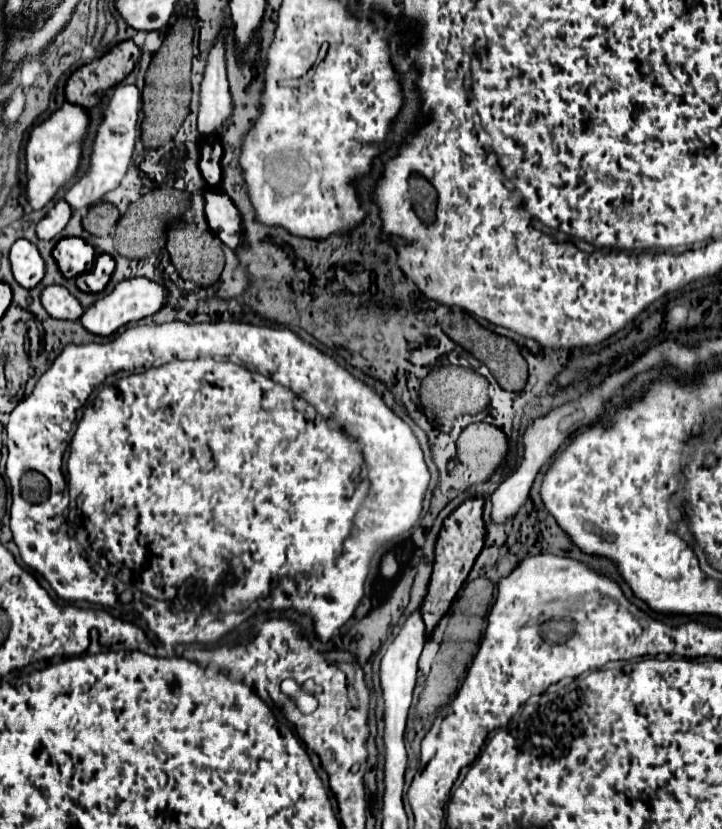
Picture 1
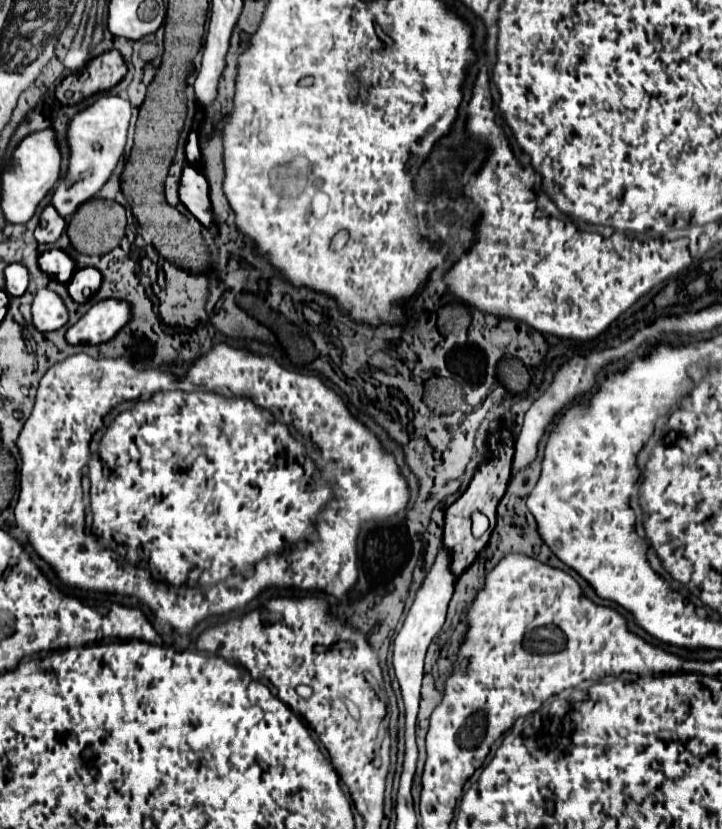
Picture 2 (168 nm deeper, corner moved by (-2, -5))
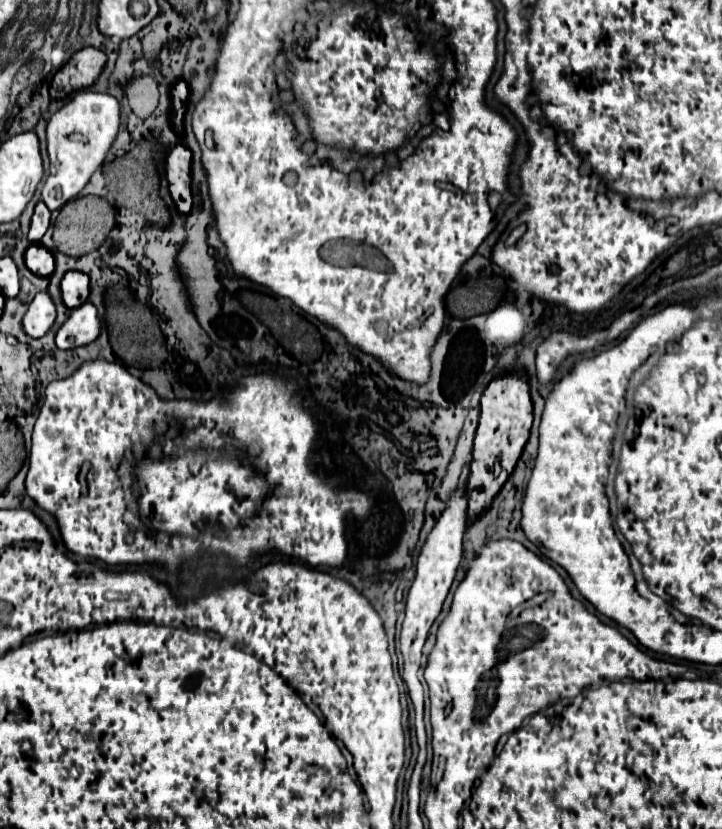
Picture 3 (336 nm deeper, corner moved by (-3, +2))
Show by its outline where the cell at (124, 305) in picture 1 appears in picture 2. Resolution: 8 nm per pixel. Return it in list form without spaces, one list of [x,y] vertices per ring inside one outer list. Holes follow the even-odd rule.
[[[107,299],[95,303],[75,325],[67,329],[69,345],[99,345],[115,337],[115,333],[131,321],[131,307],[123,301]]]

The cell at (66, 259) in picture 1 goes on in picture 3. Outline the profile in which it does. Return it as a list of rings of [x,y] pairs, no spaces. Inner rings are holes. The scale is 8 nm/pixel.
[[[32,244],[24,254],[26,266],[38,274],[38,276],[50,276],[56,270],[56,260],[50,250],[46,250],[42,244]]]

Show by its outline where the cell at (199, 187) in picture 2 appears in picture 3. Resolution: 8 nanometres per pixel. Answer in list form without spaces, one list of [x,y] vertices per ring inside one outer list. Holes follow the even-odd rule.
[[[170,146],[166,158],[166,174],[170,182],[170,194],[178,212],[188,214],[192,210],[192,152],[186,146]]]

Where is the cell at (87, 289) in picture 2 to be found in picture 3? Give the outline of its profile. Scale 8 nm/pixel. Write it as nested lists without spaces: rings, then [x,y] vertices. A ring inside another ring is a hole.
[[[72,270],[72,272],[66,272],[66,276],[62,278],[60,288],[62,288],[64,304],[68,308],[78,308],[78,306],[82,306],[88,300],[90,278],[84,272]]]

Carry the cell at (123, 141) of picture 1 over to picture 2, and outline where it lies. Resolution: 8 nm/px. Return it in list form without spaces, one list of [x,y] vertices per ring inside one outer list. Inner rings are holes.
[[[117,95],[99,97],[93,105],[85,107],[71,119],[67,127],[67,147],[69,147],[67,175],[63,181],[59,181],[51,197],[51,205],[63,219],[71,217],[79,205],[95,197],[97,191],[111,177],[125,149],[129,119],[131,119],[131,105],[129,101]]]

